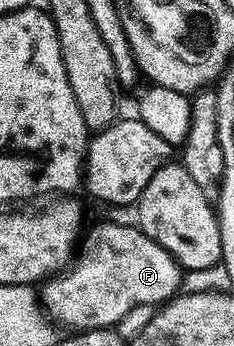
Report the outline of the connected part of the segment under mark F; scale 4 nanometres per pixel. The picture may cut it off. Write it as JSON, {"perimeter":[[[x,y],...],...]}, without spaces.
{"perimeter":[[[98,224],[88,232],[69,267],[47,279],[40,288],[45,311],[59,325],[70,328],[66,330],[114,328],[132,306],[161,306],[179,295],[184,269],[164,246],[145,236],[141,228]]]}

